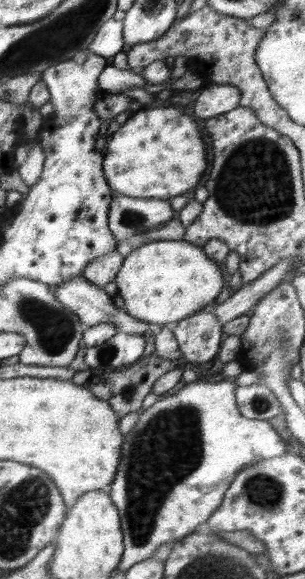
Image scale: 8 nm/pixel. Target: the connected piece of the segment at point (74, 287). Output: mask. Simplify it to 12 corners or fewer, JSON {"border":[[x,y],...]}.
{"border":[[85,276],[55,286],[83,323],[114,323],[118,333],[155,335],[162,324],[114,310]]}

